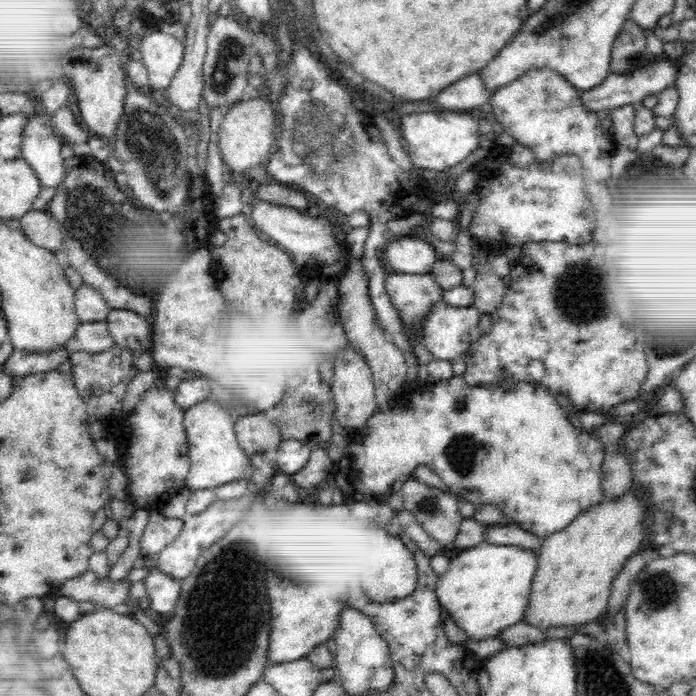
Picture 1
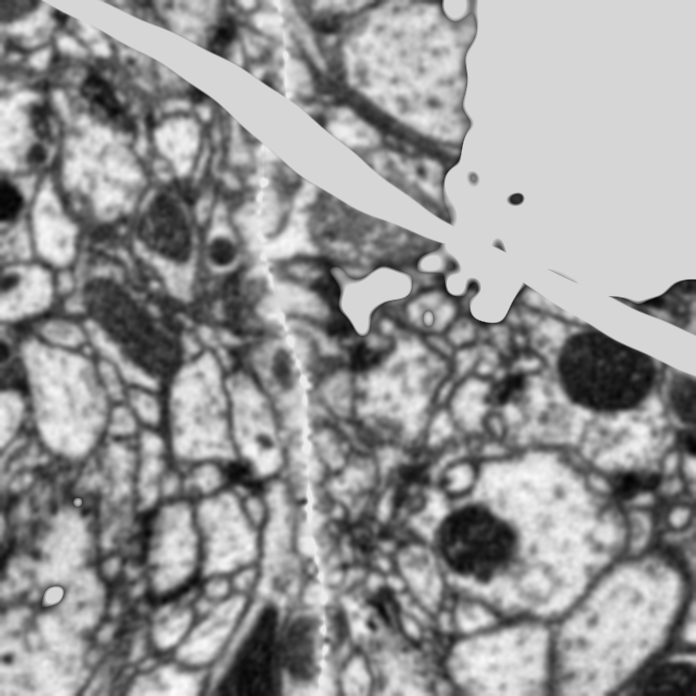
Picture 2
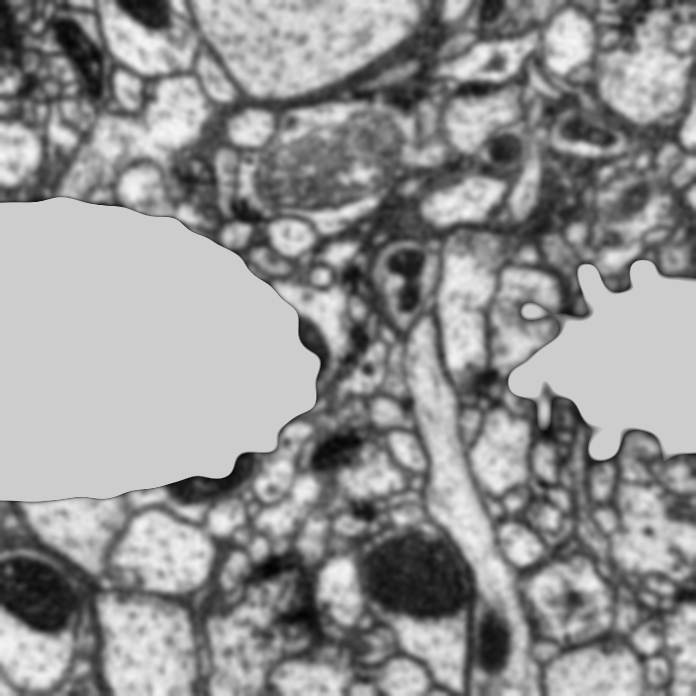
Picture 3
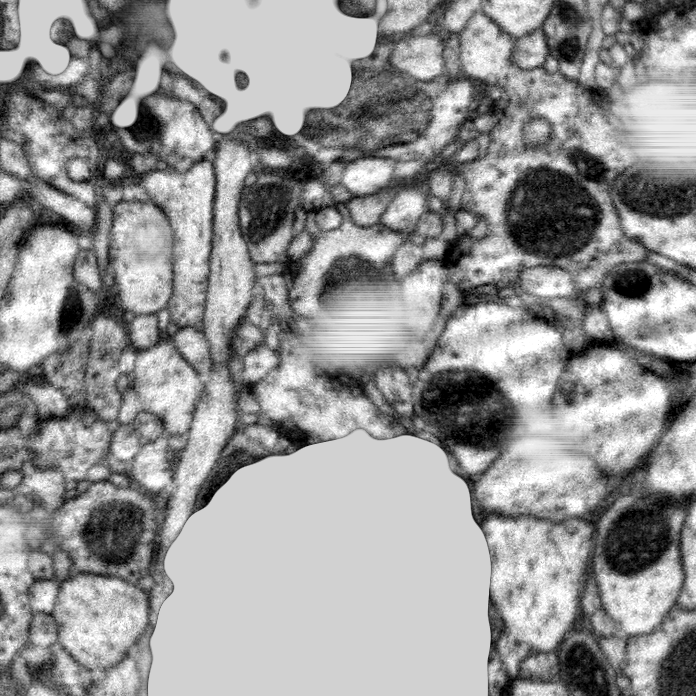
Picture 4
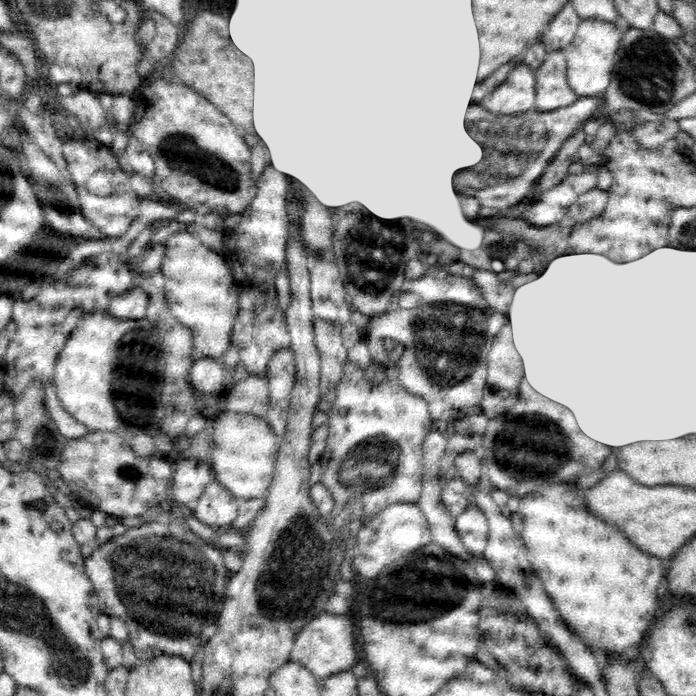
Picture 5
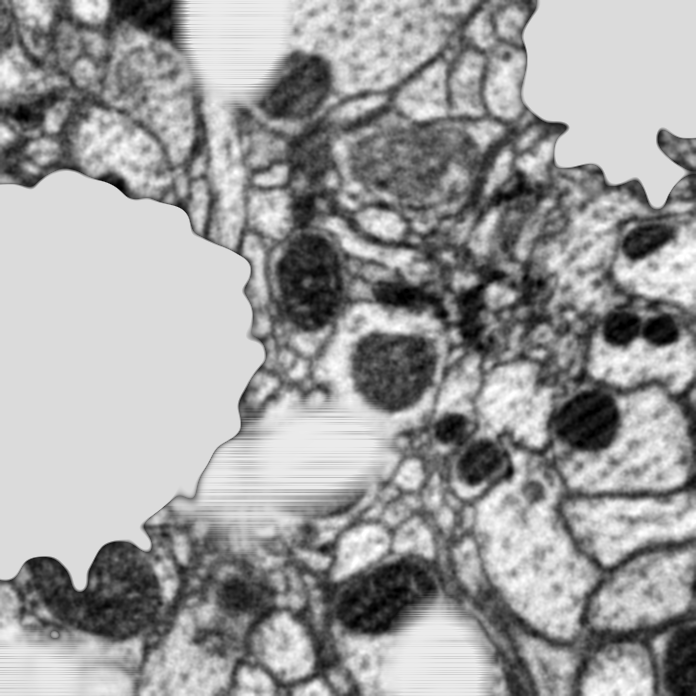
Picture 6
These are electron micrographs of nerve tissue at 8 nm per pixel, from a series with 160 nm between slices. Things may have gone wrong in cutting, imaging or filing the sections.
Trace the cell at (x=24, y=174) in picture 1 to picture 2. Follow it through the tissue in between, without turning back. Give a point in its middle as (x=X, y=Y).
(x=22, y=292)

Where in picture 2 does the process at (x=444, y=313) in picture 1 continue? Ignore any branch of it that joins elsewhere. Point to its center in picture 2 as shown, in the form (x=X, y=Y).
(x=470, y=402)

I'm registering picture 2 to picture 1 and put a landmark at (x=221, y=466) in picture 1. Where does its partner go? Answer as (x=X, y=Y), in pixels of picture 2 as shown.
(x=247, y=548)

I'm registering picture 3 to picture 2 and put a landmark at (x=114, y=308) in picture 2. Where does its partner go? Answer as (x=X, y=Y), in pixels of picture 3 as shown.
(x=613, y=211)

